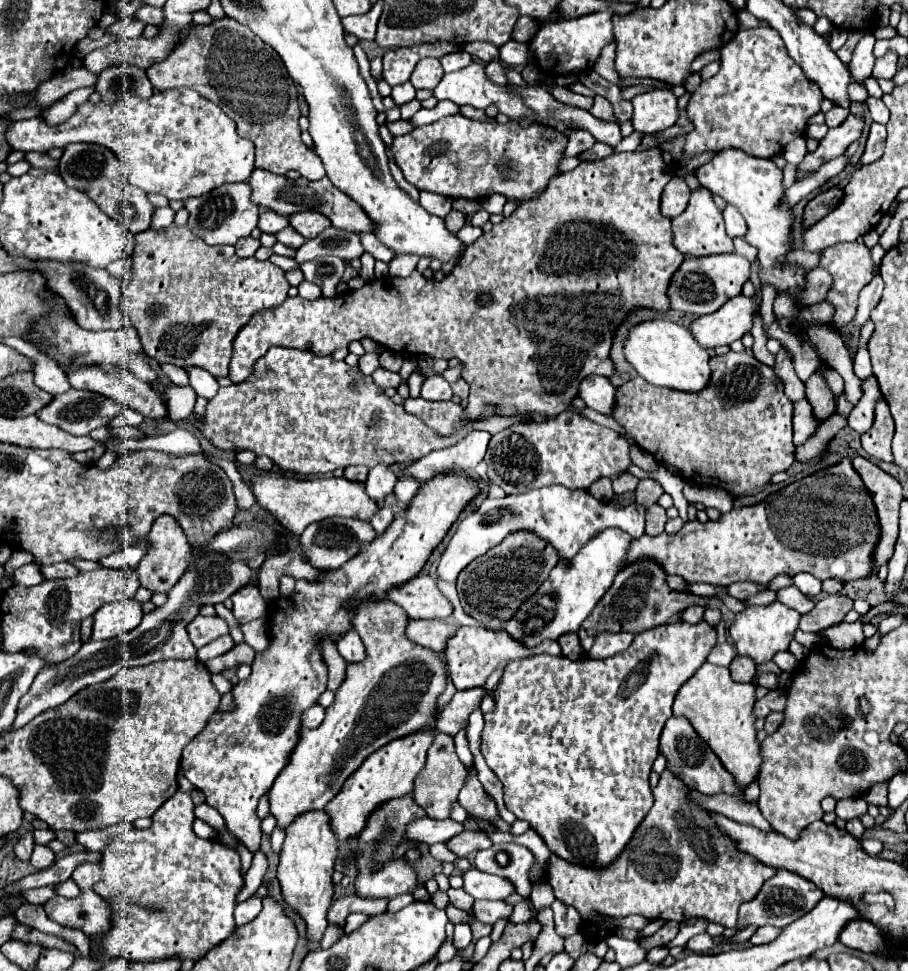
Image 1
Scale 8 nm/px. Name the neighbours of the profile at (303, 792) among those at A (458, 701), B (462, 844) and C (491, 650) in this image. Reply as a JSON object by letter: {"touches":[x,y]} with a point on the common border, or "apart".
{"A":{"touches":[435,720]},"B":"apart","C":{"touches":[446,667]}}

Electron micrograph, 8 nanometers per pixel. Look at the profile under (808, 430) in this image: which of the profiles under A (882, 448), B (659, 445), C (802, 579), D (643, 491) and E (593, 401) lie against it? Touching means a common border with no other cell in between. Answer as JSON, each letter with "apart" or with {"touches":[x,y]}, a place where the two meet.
{"A":"apart","B":{"touches":[792,425]},"C":"apart","D":"apart","E":"apart"}

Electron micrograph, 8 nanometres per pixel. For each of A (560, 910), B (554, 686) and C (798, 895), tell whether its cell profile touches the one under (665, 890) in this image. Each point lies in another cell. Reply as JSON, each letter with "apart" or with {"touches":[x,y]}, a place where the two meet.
{"A":{"touches":[573,907]},"B":{"touches":[621,852]},"C":{"touches":[752,897]}}

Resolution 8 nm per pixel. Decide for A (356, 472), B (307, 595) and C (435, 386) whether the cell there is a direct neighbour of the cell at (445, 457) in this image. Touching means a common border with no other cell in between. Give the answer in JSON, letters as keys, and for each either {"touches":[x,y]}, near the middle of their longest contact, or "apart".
{"A":"apart","B":{"touches":[442,472]},"C":"apart"}

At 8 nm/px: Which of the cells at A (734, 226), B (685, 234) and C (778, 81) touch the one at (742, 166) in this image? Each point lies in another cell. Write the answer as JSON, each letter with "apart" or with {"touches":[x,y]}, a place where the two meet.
{"A":{"touches":[742,216]},"B":{"touches":[707,188]},"C":{"touches":[744,151]}}

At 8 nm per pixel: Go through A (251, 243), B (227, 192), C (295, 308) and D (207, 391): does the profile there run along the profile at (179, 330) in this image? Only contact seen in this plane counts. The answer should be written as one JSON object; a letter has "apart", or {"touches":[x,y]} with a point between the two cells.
{"A":{"touches":[239,256]},"B":{"touches":[204,241]},"C":{"touches":[244,325]},"D":{"touches":[201,367]}}

